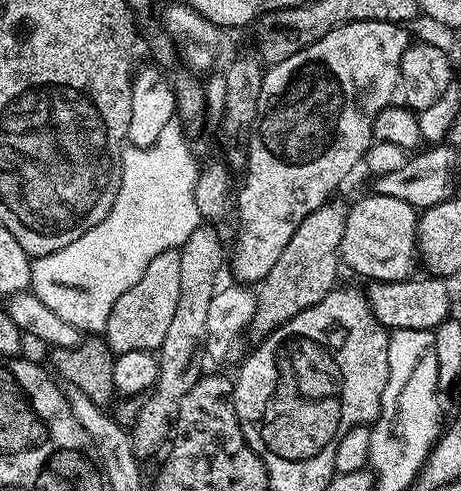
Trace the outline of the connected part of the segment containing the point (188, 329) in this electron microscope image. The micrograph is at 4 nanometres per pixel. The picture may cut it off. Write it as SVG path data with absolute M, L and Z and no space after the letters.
M209 224L197 226L195 232L191 232L191 236L187 236L187 240L179 246L179 300L167 336L164 337L159 349L161 371L157 383L151 388L151 393L141 402L139 416L131 427L133 447L141 460L145 460L148 454L155 453L161 445L166 445L175 421L177 405L183 400L183 396L187 396L187 392L191 392L191 388L195 388L203 373L201 365L207 362L207 308L211 304L211 296L219 288L217 273L220 272L221 265L224 262L226 265L227 262L225 246L221 243L220 236L212 229L216 230Z

